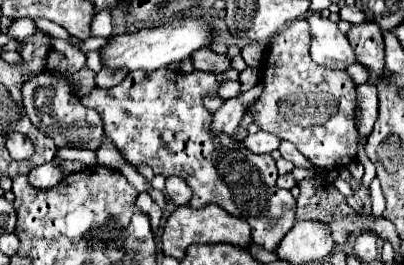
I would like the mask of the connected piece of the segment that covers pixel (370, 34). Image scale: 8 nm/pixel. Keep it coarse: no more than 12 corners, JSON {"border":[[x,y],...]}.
{"border":[[376,23],[350,27],[356,61],[370,83],[388,77],[382,29]]}

